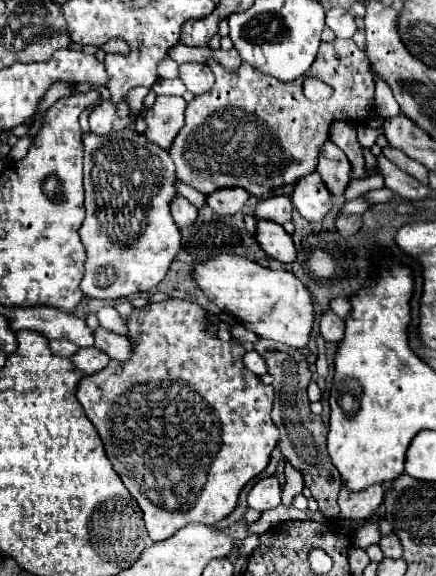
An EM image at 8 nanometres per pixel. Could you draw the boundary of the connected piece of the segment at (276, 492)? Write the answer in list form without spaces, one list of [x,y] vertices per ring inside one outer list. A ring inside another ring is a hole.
[[[276,476],[260,478],[248,492],[248,508],[260,510],[260,512],[268,508],[276,508],[282,502],[280,494],[282,494],[282,488]]]

